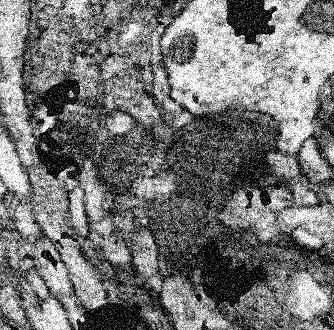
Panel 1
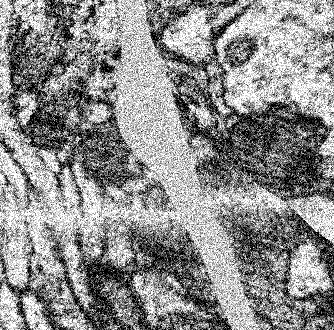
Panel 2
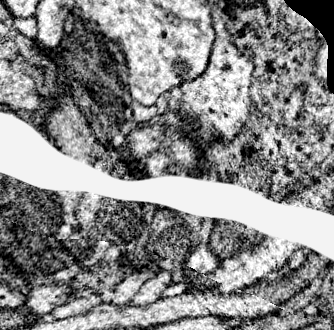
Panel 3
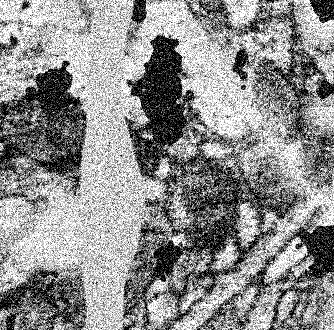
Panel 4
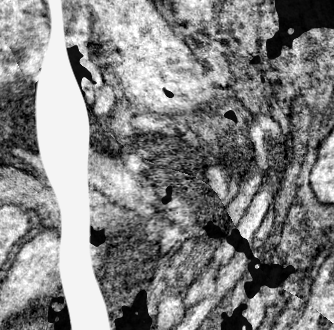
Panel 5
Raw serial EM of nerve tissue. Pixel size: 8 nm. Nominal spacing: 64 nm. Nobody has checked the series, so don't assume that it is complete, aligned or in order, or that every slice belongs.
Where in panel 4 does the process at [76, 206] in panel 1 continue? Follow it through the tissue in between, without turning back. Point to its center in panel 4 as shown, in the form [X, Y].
[247, 223]

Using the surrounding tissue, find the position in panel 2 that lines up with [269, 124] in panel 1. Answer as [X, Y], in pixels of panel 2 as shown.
[311, 133]

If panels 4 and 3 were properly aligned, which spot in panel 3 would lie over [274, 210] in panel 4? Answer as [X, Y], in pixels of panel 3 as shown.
[176, 288]

